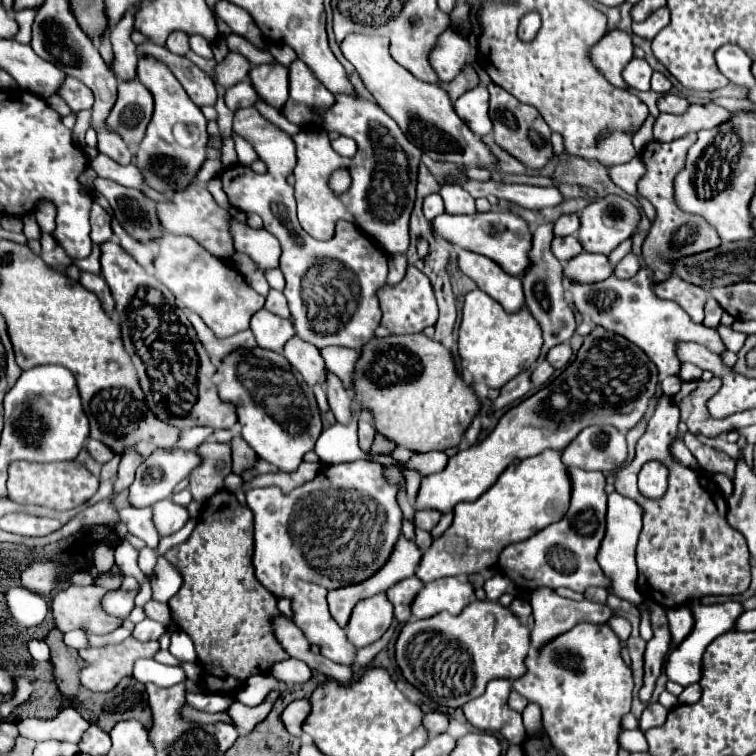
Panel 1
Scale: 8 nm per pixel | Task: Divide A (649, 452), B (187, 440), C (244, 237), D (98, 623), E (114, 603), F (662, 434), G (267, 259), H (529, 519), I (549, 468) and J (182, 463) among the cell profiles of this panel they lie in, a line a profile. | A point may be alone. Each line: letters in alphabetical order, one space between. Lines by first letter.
A F
B
C G
D
E
H I
J

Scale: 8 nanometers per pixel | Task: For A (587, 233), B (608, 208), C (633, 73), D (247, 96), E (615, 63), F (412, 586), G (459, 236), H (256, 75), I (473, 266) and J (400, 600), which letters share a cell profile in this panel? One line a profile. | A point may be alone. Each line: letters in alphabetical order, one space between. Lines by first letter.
A B
C
D
E
F J
G
H
I

